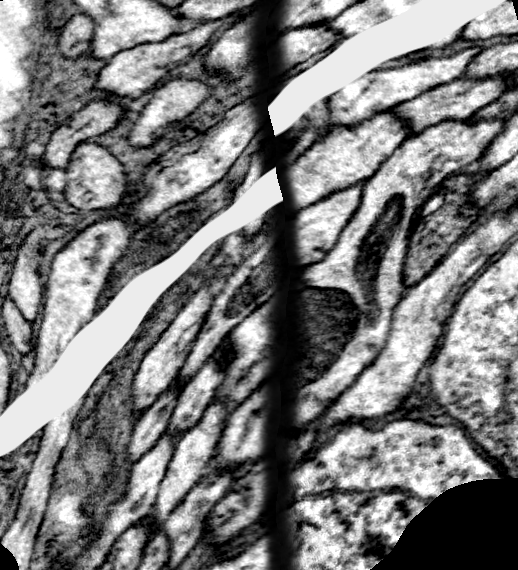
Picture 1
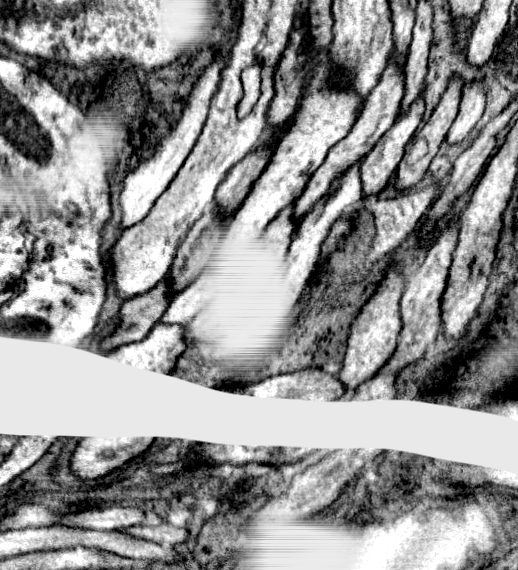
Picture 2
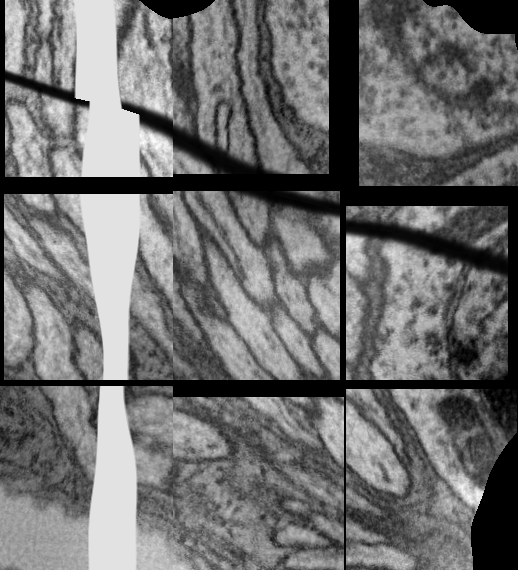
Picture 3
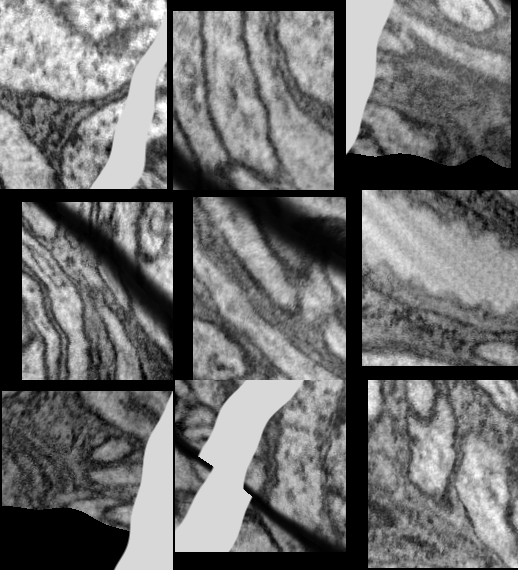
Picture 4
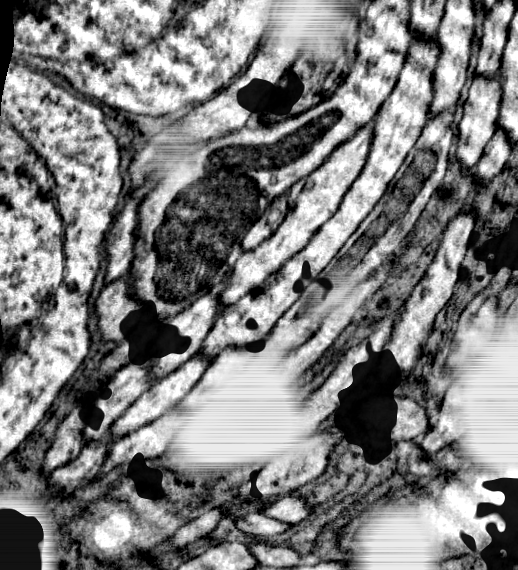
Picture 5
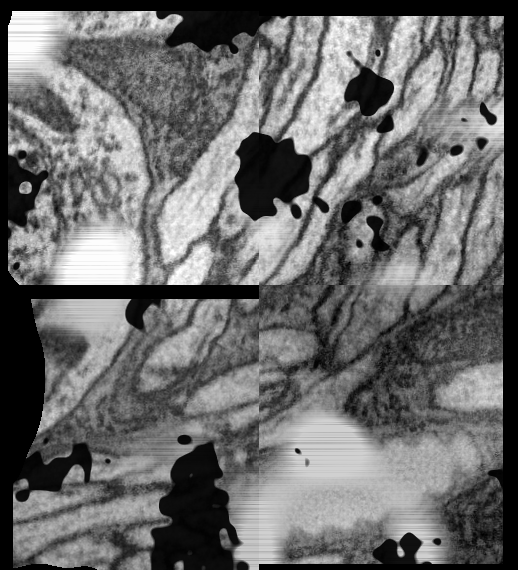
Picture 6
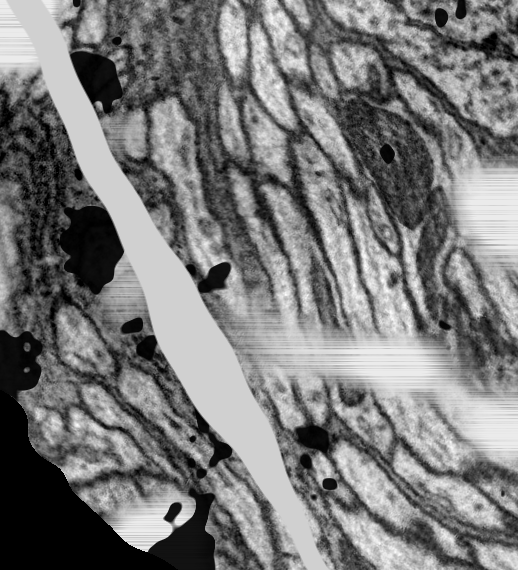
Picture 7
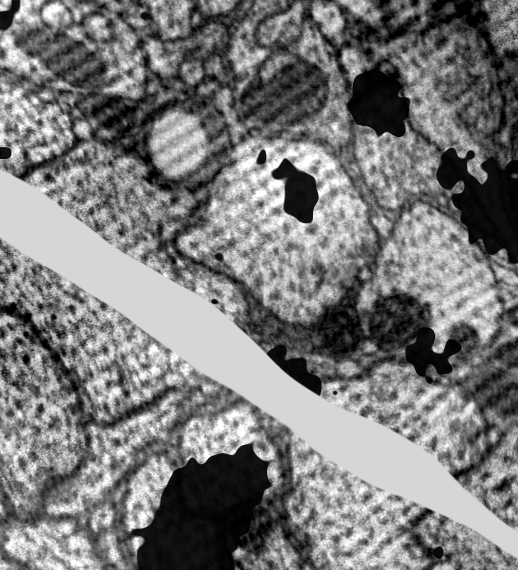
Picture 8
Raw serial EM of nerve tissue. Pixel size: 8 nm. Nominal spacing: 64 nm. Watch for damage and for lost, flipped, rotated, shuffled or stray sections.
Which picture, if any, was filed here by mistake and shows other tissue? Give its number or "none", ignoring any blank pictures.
8

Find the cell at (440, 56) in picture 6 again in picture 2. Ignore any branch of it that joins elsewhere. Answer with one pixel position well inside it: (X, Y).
(381, 164)

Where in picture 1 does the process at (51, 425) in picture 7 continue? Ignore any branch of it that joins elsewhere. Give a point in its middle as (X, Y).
(73, 38)

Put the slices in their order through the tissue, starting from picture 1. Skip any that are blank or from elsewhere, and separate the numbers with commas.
1, 5, 7, 4, 3, 2, 6

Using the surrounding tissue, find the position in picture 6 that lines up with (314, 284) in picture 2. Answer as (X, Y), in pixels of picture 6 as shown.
(324, 268)

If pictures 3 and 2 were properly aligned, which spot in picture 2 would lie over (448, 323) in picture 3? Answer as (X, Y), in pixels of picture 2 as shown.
(31, 262)

